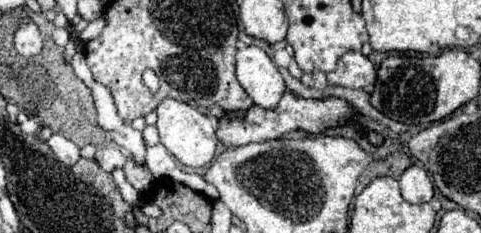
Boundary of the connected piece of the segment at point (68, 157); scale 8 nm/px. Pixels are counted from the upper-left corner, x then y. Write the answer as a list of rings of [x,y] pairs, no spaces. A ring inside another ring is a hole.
[[[52,134],[46,144],[54,150],[58,160],[64,162],[66,166],[74,166],[80,160],[80,150],[76,148],[76,144],[70,142],[68,138],[64,138],[62,134]]]

